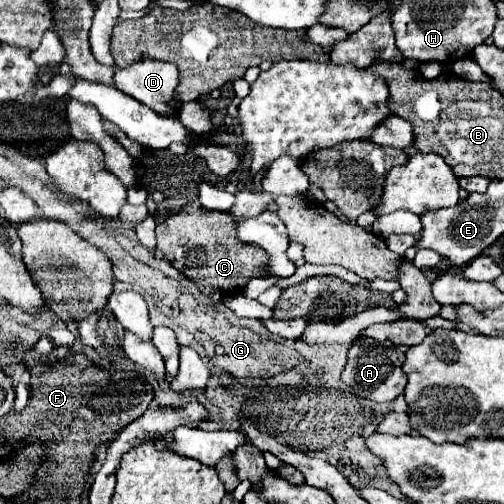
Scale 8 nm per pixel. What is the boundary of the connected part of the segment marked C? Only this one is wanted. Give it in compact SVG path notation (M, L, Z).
M199 201L187 203L179 213L171 215L155 229L157 249L171 261L173 267L191 277L203 295L213 295L215 291L233 293L243 291L249 279L263 277L267 271L269 255L257 245L245 245L235 235L235 223L229 213L213 211L201 207Z

